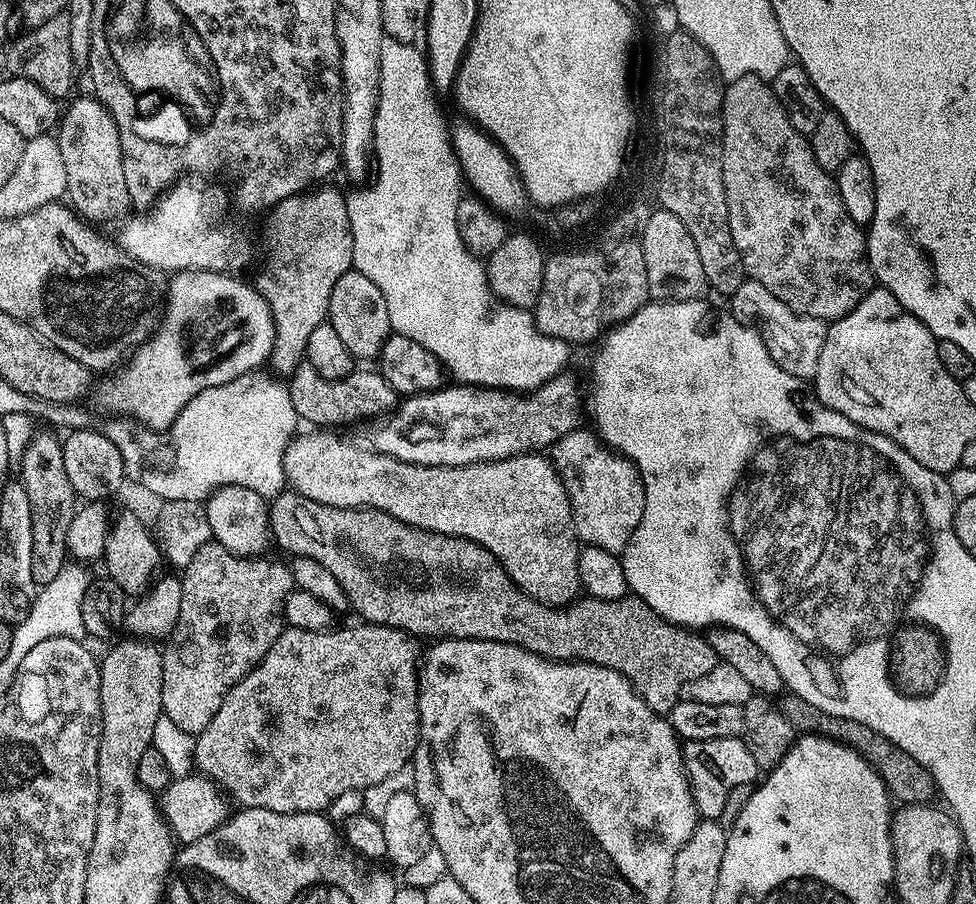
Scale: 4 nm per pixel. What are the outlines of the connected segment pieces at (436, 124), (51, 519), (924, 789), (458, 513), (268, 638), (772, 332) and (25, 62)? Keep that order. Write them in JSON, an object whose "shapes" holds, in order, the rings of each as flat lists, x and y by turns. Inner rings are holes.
{"shapes":[[[385,36,379,46,379,102,376,104,373,155,376,170,394,170,394,190,390,190,388,196,390,200,394,198,394,202,398,200,398,212,386,212,386,194,379,194,375,187,347,193,353,269,366,275,381,290,393,333,418,342,434,354,447,375,449,372,456,379,453,381,457,385,503,390,508,394,535,392,551,376,565,371,570,346,564,340,552,340,542,334,531,311,497,300,488,285,485,261,462,243,460,228,456,225,462,173,450,126,446,124,433,91,427,55,417,45]],[[37,431,26,446,23,459,18,462,18,468,24,471,22,483,26,486,26,494,30,494,30,514,34,518,34,546,30,559,37,586,54,582,69,559,66,534,70,530,74,505,78,500,62,466,61,437,48,432]],[[788,694,784,698,782,711,797,733,815,733,817,736,827,736,833,740,841,741,855,752,859,752,876,769,876,775,880,777,889,793,895,799,896,796,900,799,899,803,901,805,933,803,932,795,935,797,938,789,936,783,932,781,931,774,917,760,910,758,910,754,906,754,906,750,894,746,894,742,890,742,890,738,881,736,869,724,859,724,846,716,826,714,820,708,810,706,810,702,806,702,801,696]],[[308,430,305,436,296,434,292,437,284,452,286,484,291,491,326,506,376,509,425,532,472,540,494,554,508,577,539,604,567,606,577,599,581,591,578,578,581,545,572,524,570,498,555,464,547,455,525,454,511,456,509,460,481,460,478,464,457,468,422,466,380,456,363,447,355,448,339,440,336,434,332,430]],[[209,542,203,544,182,569,182,611,178,613,178,626,174,626,163,649,162,702,159,705,174,726,193,734,206,730,210,718,218,714,222,698,226,698,230,689,259,664,280,637,285,627,284,600,294,585,289,565,268,559,236,556,220,544]],[[745,278,738,290,730,298,730,311,744,326,754,326,758,339,764,343,766,355,774,364,782,366,786,374,797,382,815,381,818,370,818,357,822,354,822,342,826,342,828,324,818,318,810,318,790,310,786,302,774,298,762,282],[756,324,756,325,752,325]],[[67,11,59,12,54,18,50,18,48,22,38,25,37,28,28,28,24,33,26,33,25,36,18,37,16,41,13,39,7,45,7,47,9,46,8,53,4,56,4,64,8,67,8,70,6,70,7,75,26,78,30,82,42,86,42,90,46,90,46,94,63,98,71,90,72,83,76,80,76,71,78,71,76,59,70,50,70,18]]]}

